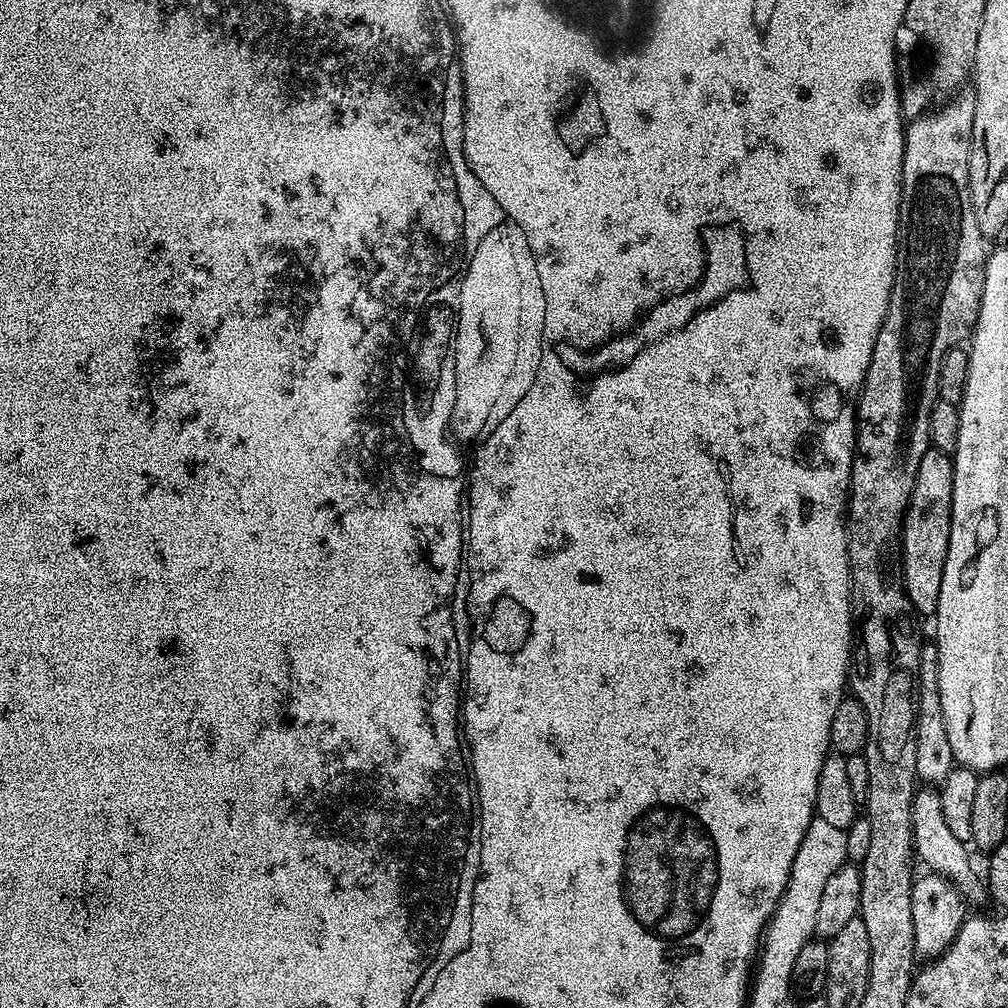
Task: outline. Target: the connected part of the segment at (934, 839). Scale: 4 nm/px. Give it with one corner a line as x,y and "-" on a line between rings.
932,786
917,787
912,794
910,814
912,815
912,846
915,859
919,863
921,860
927,871
936,872
939,876
945,876
947,880
952,881
969,901
985,899
985,885
982,883
981,877
980,880
976,877
976,872
972,869
972,860
968,857
969,845
957,838
950,831
950,826
946,826
939,791

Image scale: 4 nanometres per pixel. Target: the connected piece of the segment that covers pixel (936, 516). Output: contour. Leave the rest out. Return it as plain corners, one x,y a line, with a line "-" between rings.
929,446
918,462
914,490
904,512
904,527
900,533
904,589
913,609
921,617
931,617
938,606
938,594
942,590
942,570
946,566
946,554
950,546
953,494
952,456

